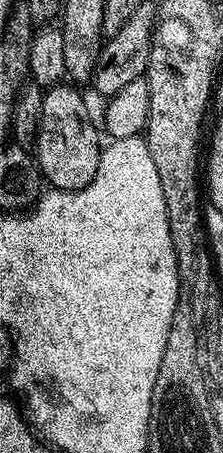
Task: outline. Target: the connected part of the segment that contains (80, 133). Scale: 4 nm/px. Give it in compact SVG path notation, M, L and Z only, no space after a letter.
M61 82L44 92L34 141L34 163L39 175L43 179L45 176L52 183L49 185L53 189L62 192L82 190L92 181L98 170L102 151L97 121L96 124L92 121L92 116L88 113L88 104L76 88L79 87Z

